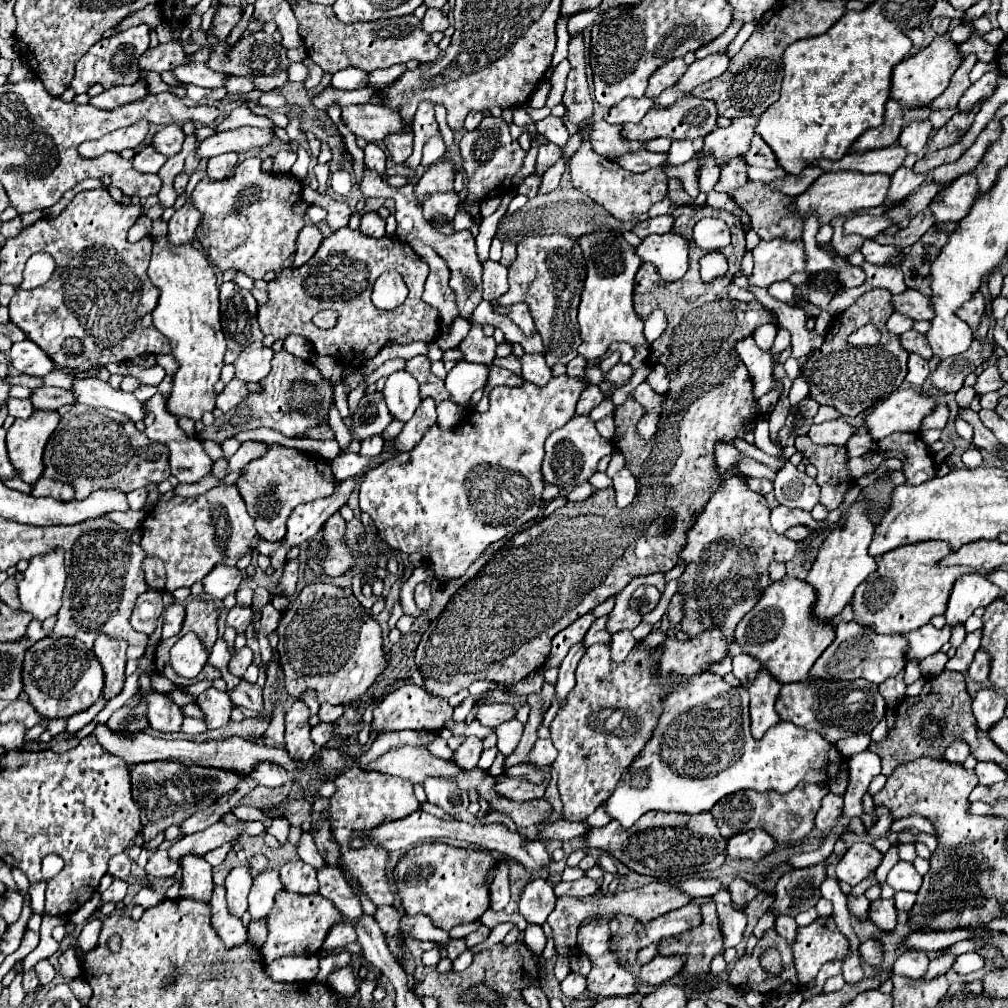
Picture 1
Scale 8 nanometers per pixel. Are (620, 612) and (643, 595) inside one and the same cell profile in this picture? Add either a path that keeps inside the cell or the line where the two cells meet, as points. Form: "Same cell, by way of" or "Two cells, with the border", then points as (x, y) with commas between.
Two cells, with the border (642, 616), (635, 610), (630, 610), (628, 602), (633, 591), (639, 585), (643, 585)

